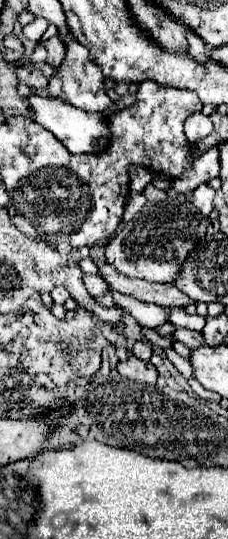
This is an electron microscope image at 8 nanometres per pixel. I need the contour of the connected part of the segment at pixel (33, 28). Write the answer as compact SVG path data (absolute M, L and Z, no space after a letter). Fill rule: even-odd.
M39 17L39 19L35 19L33 23L25 25L25 27L23 27L23 33L25 33L25 37L27 37L29 41L39 41L41 35L43 35L43 31L45 31L47 27L49 27L49 21L43 19L43 17Z

